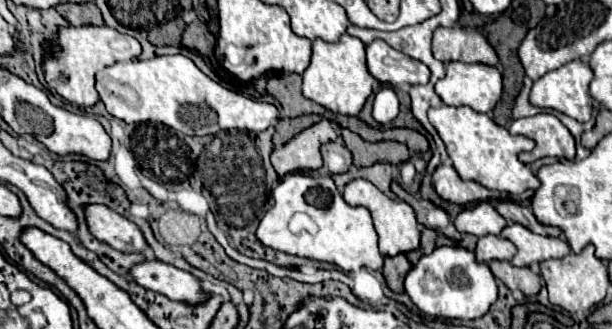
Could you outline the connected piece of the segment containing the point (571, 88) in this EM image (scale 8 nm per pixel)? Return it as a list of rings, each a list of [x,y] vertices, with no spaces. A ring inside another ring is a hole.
[[[571,61],[571,63],[565,63],[563,67],[559,69],[553,69],[549,71],[547,75],[543,75],[541,79],[537,79],[531,87],[531,97],[529,101],[535,105],[535,107],[541,107],[541,109],[555,109],[555,111],[561,111],[573,119],[577,119],[579,123],[585,123],[591,119],[591,105],[593,105],[593,99],[589,95],[589,83],[593,79],[593,71],[587,63],[583,61]]]

